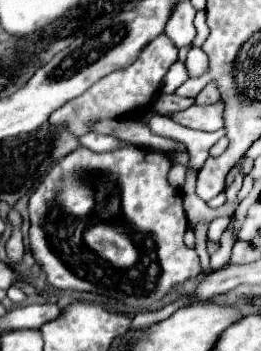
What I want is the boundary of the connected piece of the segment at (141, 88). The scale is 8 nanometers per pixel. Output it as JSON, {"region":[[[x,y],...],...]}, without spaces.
{"region":[[[164,33],[164,35],[156,37],[150,45],[144,47],[144,51],[138,55],[138,59],[132,65],[106,75],[102,81],[94,83],[94,87],[90,87],[90,91],[84,91],[80,97],[70,99],[68,103],[64,103],[64,107],[54,111],[50,115],[50,123],[56,123],[56,125],[66,123],[68,129],[80,137],[80,135],[90,133],[92,125],[96,121],[134,115],[134,111],[140,111],[154,101],[154,97],[160,93],[166,71],[170,69],[170,65],[176,59],[178,59],[178,47],[174,47],[170,43],[168,35]]]}

